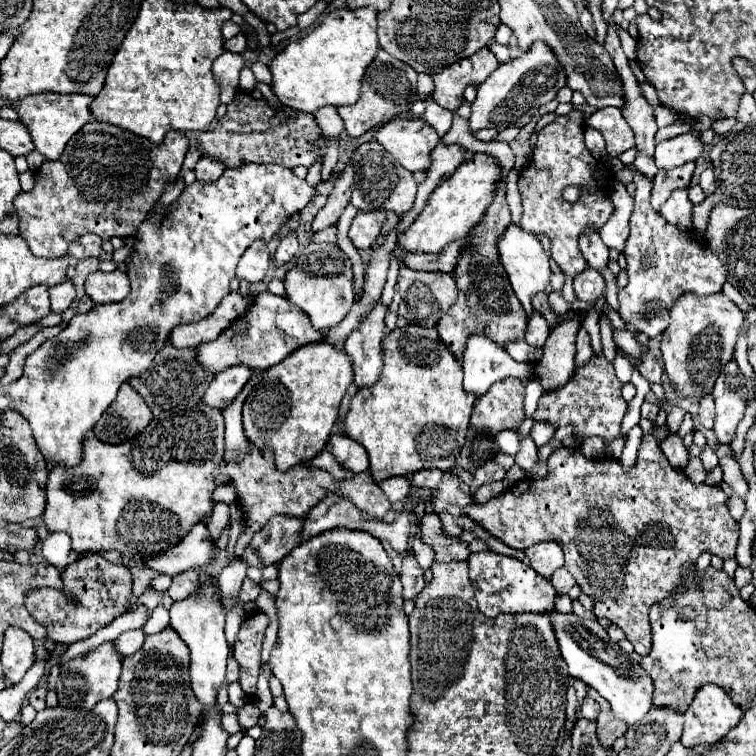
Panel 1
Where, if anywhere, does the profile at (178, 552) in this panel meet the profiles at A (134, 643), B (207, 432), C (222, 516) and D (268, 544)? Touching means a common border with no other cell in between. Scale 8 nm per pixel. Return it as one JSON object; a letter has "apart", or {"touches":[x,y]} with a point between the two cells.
{"A":"apart","B":{"touches":[171,546]},"C":{"touches":[209,534]},"D":"apart"}

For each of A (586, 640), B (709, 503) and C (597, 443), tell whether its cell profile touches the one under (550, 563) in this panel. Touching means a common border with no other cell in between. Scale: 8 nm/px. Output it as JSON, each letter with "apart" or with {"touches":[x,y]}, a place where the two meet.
{"A":"apart","B":{"touches":[551,541]},"C":"apart"}

